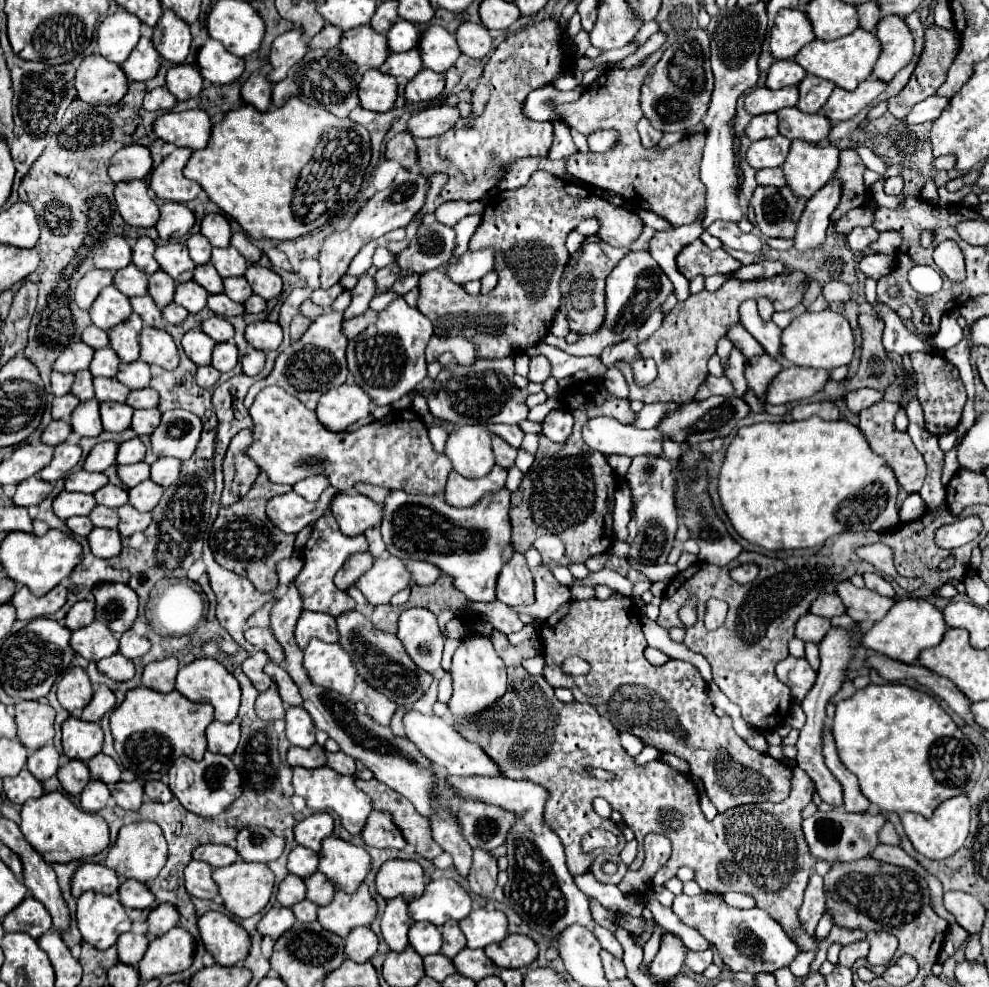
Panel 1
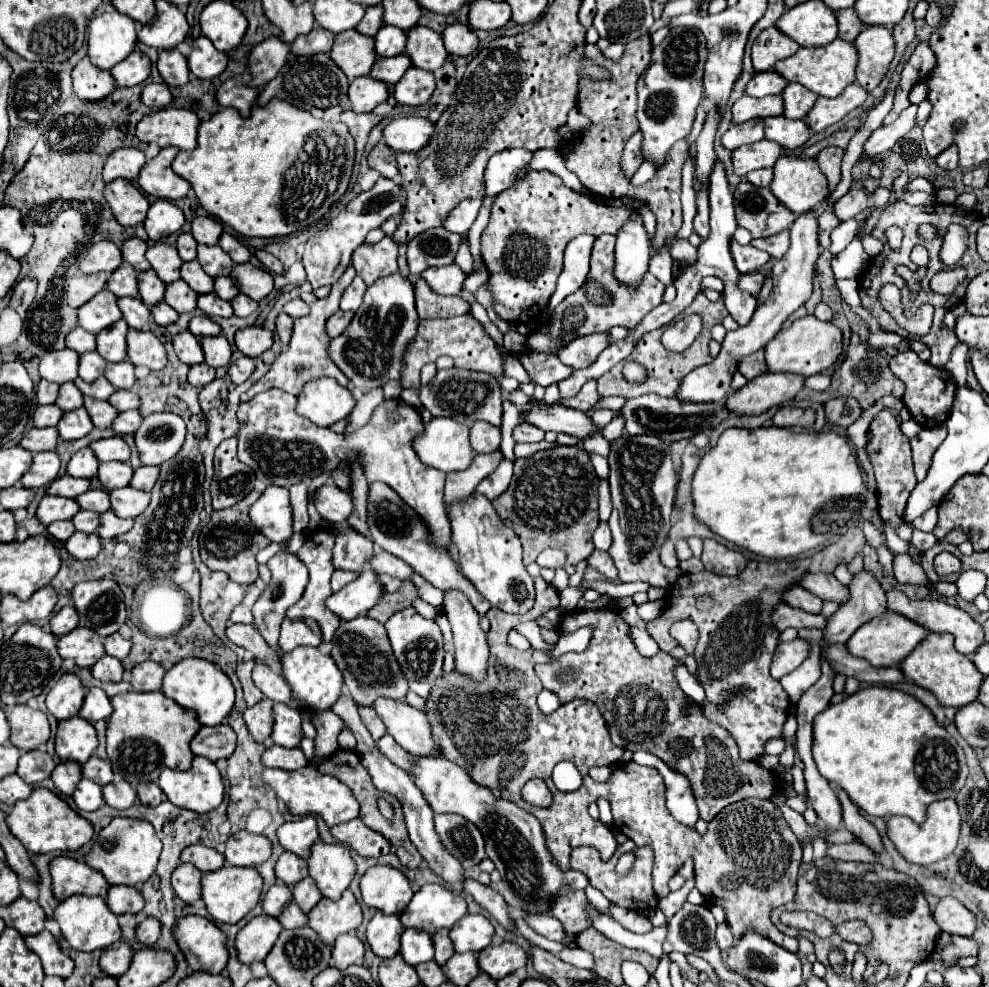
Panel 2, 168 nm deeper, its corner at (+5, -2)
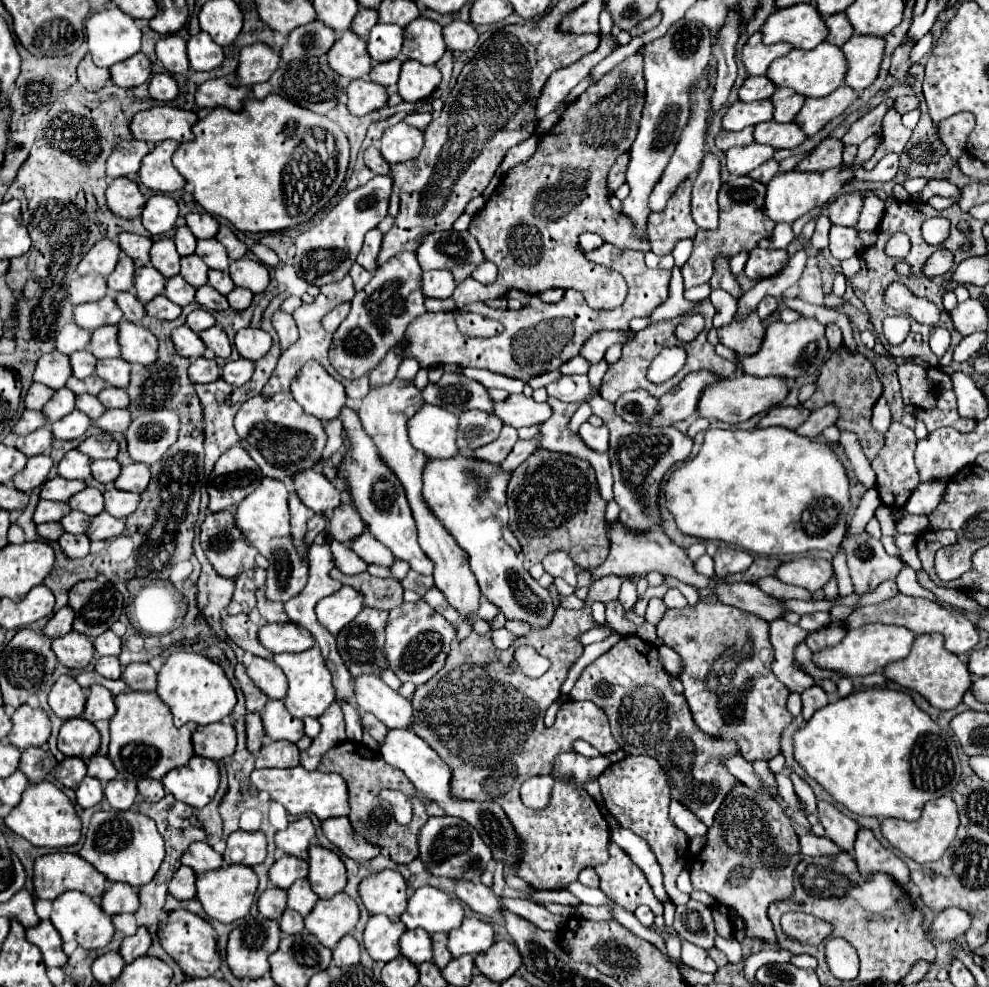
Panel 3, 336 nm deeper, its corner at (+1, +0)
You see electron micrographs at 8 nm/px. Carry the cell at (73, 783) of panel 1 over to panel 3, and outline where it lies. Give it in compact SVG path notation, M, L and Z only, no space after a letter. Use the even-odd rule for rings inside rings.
M66 757L62 763L56 765L56 775L54 775L64 787L76 789L80 781L86 777L86 761L78 757Z

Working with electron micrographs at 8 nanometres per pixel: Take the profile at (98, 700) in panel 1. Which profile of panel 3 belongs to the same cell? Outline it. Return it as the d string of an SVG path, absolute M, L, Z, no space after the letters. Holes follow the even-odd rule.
M92 685L82 717L92 721L92 723L96 723L100 719L112 719L114 713L116 713L114 695L102 685Z

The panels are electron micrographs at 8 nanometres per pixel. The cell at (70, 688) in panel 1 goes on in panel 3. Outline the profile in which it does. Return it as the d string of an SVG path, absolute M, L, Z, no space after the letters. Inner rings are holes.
M70 675L58 677L58 681L54 683L54 687L48 695L50 709L62 721L80 717L82 711L84 711L84 703L86 703L86 695L84 695L82 687L76 683L76 679L70 677Z

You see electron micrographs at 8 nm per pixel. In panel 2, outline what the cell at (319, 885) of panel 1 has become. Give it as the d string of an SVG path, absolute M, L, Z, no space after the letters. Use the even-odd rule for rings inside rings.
M306 877L300 883L296 883L292 887L292 895L294 895L294 903L300 905L300 909L304 913L308 913L322 899L322 893L320 893L320 889L312 877Z

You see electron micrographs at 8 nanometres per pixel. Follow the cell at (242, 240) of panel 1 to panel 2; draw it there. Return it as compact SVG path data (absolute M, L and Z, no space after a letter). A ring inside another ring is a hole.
M222 233L218 245L220 245L220 247L222 247L230 257L232 257L234 263L246 263L246 261L250 259L248 249L246 249L246 247L236 239L236 237L232 237L230 233Z

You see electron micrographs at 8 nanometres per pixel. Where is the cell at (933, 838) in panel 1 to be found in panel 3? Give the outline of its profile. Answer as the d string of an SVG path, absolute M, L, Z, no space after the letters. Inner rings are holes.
M950 795L938 797L928 801L922 809L922 817L918 821L904 821L904 819L884 819L882 821L882 835L890 841L892 847L914 859L916 863L930 863L942 857L948 845L954 841L958 829L958 809Z

